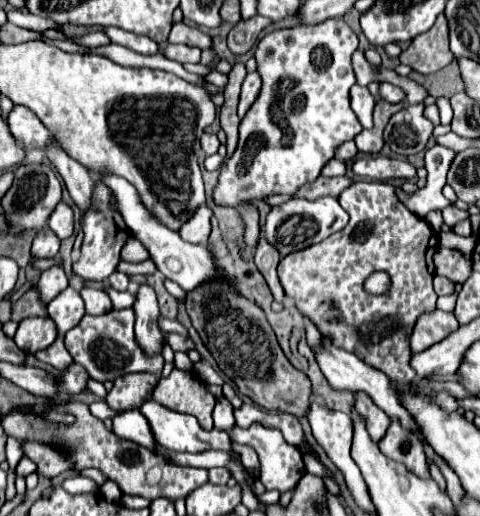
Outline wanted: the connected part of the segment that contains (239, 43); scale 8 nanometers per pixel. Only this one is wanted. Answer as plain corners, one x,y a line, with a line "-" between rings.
253,16
251,20
247,22
239,22
231,32
229,32
229,50
233,54
243,54
247,52
249,48
253,48
253,44
257,42
257,36
263,28
267,28
271,24
269,18
263,18
263,16

